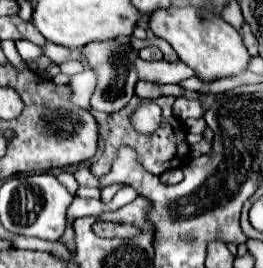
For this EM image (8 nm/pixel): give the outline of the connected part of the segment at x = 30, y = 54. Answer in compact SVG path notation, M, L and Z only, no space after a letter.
M24 39L16 41L16 51L24 61L34 61L34 59L38 59L42 55L42 49L38 45L34 45L30 41L24 41Z

